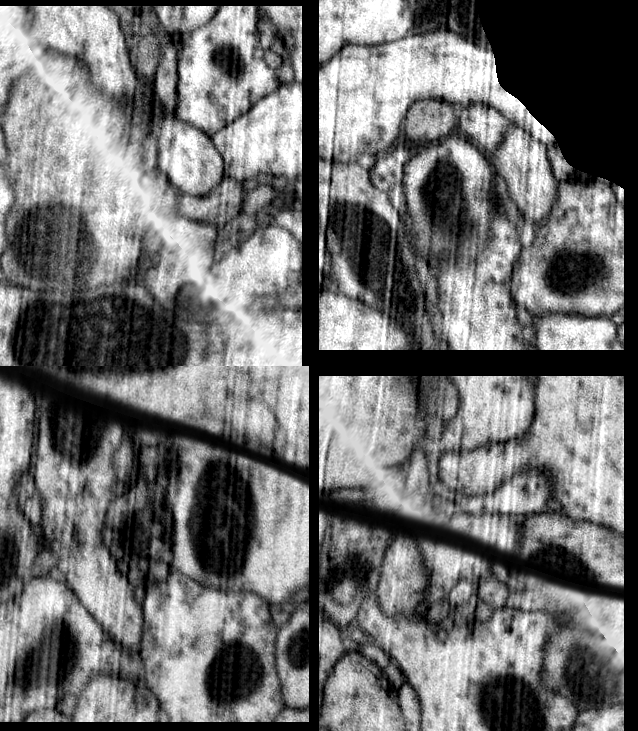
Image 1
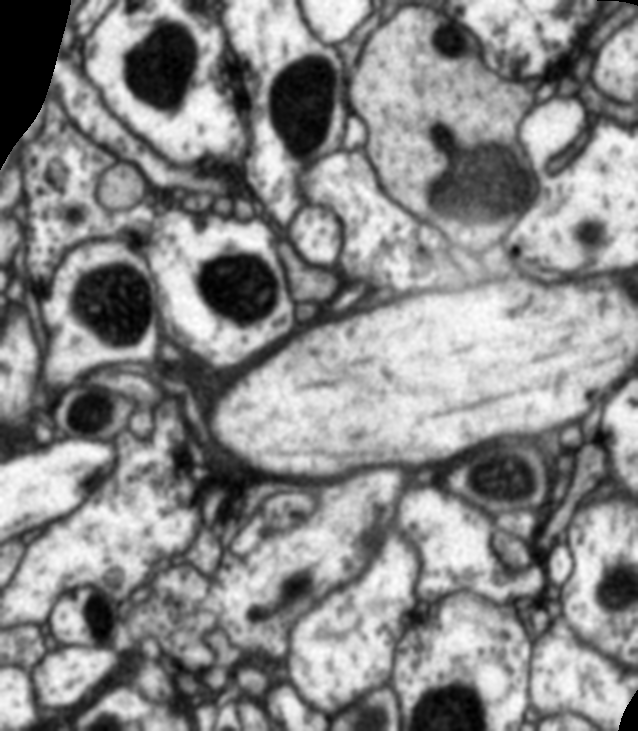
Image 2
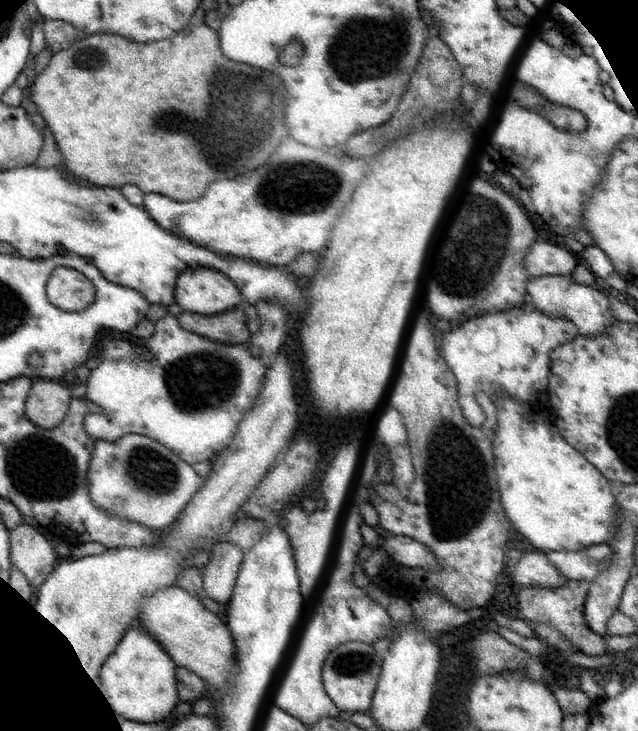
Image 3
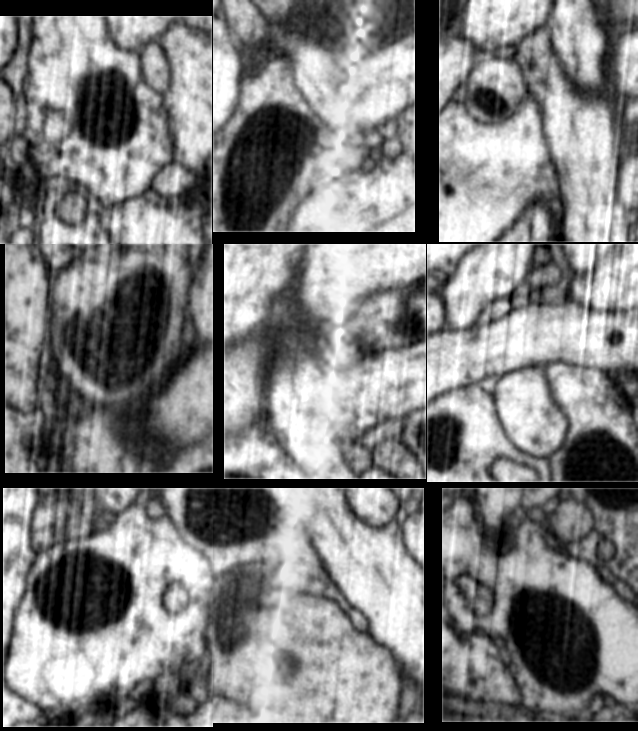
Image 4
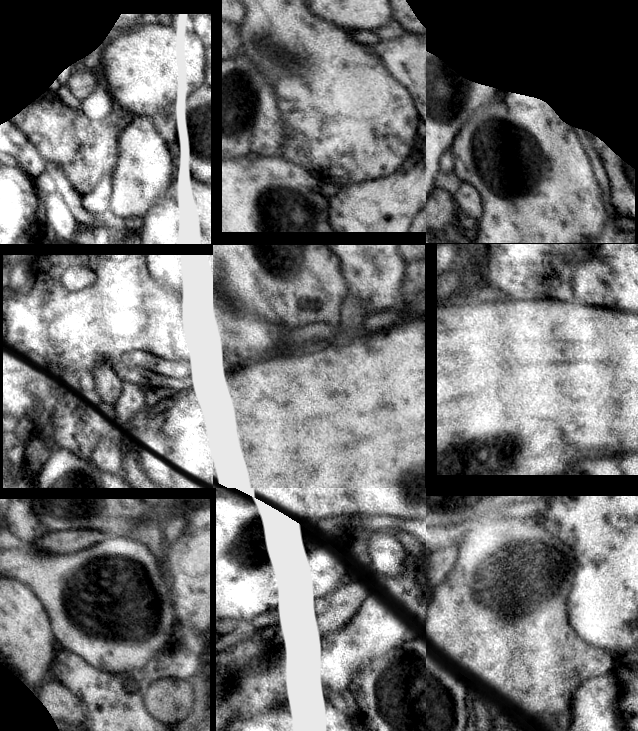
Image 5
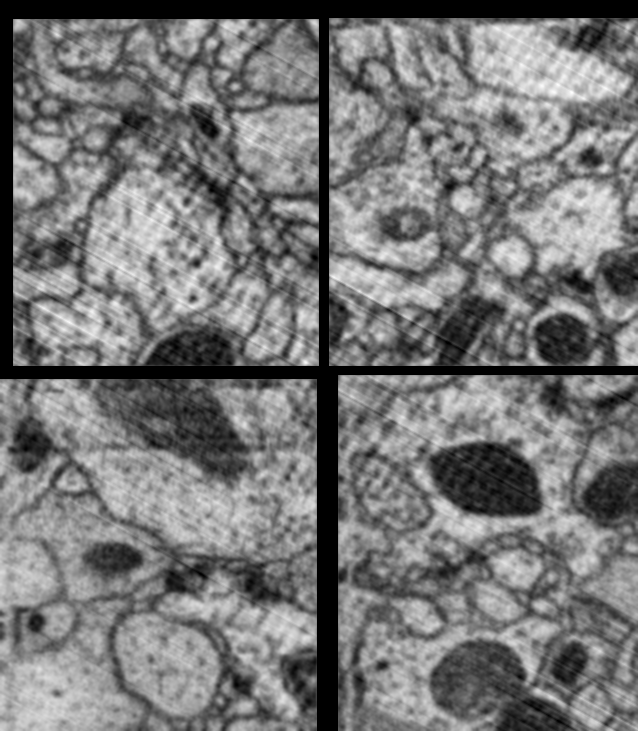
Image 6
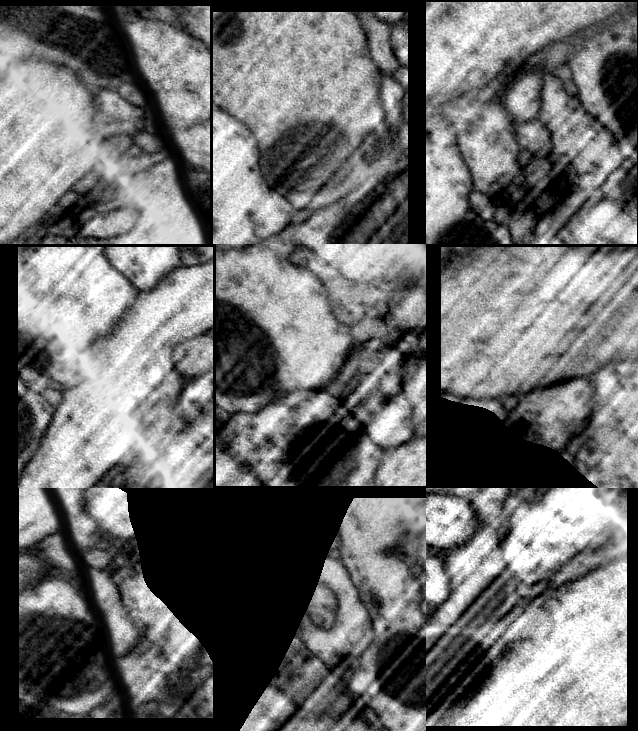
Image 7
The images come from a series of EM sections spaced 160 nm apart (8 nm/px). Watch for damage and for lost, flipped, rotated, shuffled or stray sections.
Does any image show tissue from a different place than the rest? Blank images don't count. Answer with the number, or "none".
6

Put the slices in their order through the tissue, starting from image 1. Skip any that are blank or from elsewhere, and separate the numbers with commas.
1, 7, 5, 2, 3, 4

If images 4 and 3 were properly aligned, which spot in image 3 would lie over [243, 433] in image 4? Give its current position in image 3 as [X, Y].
[349, 250]

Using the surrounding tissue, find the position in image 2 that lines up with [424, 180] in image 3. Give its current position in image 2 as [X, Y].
[521, 350]

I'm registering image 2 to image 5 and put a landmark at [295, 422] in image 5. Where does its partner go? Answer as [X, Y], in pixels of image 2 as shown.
[329, 412]

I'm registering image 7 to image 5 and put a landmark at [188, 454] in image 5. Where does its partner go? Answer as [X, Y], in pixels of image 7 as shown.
[28, 155]

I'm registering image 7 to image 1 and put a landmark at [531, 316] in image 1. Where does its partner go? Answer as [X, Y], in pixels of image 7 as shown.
[146, 695]

